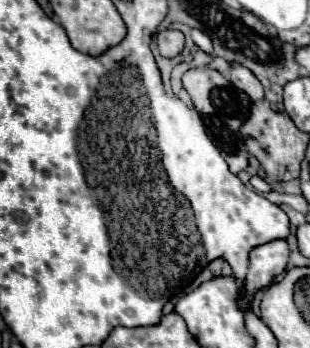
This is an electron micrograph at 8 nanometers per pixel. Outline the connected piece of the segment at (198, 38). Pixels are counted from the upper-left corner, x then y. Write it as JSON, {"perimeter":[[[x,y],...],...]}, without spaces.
{"perimeter":[[[193,29],[193,31],[191,31],[191,37],[193,37],[195,45],[197,45],[201,51],[205,51],[207,55],[213,55],[213,43],[209,41],[209,37],[207,37],[205,33],[201,33],[199,29]]]}

